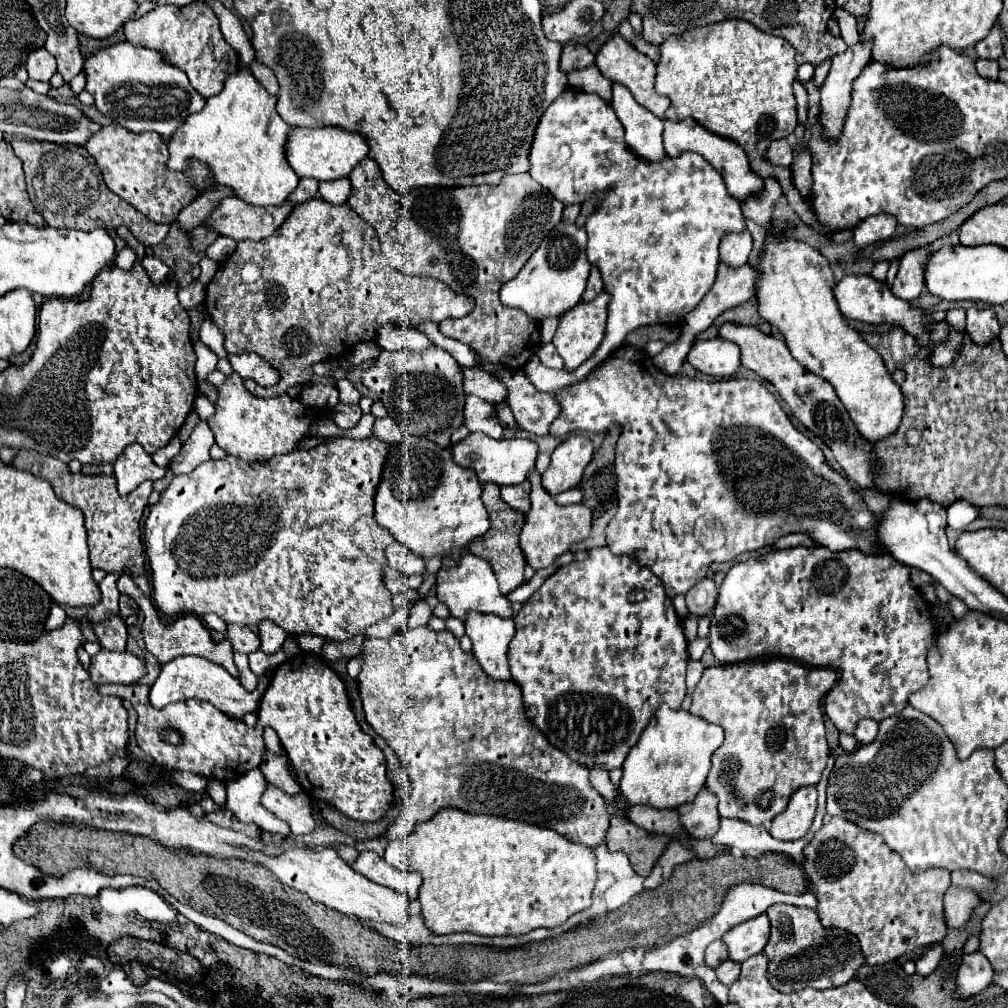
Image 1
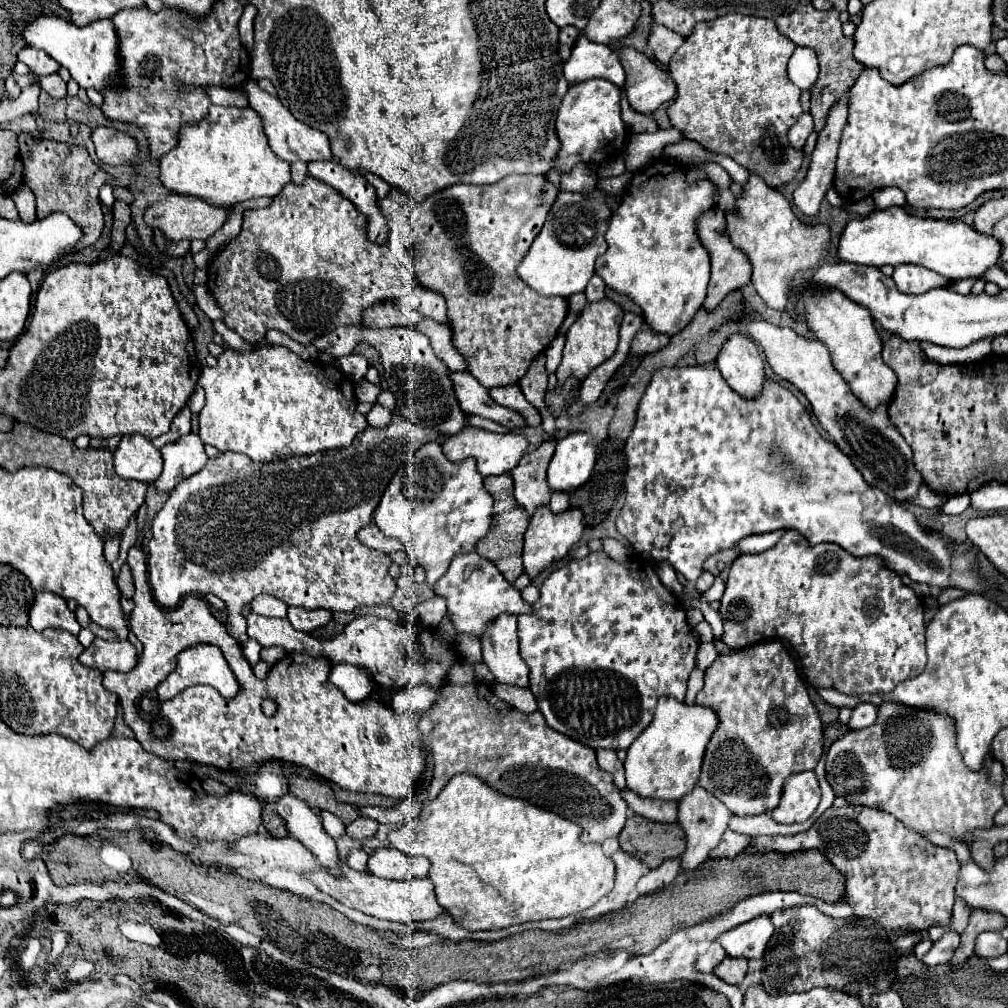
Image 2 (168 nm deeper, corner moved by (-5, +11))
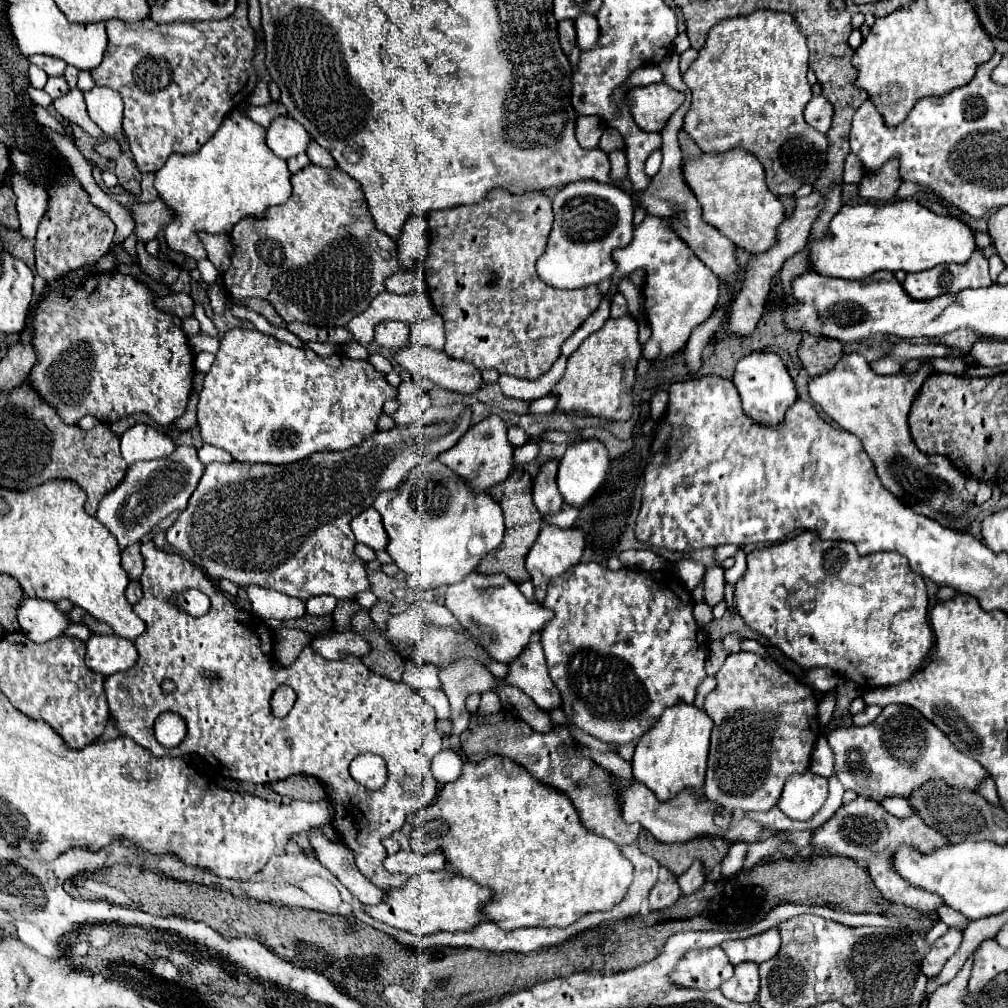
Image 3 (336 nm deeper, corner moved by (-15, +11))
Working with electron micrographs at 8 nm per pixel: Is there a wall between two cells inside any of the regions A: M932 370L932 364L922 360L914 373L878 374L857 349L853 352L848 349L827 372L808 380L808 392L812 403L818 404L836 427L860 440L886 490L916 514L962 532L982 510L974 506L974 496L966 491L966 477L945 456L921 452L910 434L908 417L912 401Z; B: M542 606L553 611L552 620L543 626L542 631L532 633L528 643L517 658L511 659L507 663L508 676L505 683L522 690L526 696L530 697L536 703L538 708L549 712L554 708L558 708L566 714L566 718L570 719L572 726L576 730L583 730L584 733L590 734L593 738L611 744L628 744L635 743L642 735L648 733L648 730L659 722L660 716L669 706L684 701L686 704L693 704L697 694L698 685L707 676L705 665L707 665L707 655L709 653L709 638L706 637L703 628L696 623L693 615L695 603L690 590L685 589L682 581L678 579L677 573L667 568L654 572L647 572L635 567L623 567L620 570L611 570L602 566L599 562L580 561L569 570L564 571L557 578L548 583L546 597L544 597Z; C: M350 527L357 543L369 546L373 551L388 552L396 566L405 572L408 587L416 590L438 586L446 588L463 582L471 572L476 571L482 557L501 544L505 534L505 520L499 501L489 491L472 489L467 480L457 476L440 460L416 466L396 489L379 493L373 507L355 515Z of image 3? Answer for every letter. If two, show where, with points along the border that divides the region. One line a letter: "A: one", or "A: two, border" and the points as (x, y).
A: one
B: two, border (540, 632), (539, 642), (548, 675), (560, 696), (561, 707)
C: two, border (372, 507), (379, 514), (380, 521), (387, 534), (388, 540), (385, 549)

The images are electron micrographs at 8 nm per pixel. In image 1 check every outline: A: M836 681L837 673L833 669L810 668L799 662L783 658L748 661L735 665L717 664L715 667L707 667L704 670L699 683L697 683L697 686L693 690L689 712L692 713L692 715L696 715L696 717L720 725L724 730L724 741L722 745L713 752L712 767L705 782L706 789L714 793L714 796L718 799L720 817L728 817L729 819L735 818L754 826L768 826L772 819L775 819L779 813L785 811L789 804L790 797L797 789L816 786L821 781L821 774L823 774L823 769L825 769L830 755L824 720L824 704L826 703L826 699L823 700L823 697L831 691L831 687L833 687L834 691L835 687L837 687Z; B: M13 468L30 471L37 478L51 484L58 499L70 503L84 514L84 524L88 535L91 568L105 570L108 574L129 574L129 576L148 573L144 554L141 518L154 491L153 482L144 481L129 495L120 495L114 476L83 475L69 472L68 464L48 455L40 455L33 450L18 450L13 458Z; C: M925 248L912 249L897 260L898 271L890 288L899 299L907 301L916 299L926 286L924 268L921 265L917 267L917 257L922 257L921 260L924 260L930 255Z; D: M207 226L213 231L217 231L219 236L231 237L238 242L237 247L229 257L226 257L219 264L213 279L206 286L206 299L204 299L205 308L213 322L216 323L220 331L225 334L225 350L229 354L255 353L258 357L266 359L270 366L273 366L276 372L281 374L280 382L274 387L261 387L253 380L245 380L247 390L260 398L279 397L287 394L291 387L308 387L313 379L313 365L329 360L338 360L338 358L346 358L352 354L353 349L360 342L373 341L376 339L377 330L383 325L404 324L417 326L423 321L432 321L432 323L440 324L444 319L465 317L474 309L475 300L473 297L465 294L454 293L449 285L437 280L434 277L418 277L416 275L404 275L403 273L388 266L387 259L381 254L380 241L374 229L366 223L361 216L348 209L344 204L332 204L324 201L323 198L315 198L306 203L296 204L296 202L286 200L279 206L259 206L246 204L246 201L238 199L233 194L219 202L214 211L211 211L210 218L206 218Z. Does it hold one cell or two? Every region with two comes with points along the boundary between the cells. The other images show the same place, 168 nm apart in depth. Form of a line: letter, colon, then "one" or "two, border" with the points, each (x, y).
A: one
B: one
C: one
D: two, border (296, 204), (269, 236), (259, 240), (247, 238), (238, 242)

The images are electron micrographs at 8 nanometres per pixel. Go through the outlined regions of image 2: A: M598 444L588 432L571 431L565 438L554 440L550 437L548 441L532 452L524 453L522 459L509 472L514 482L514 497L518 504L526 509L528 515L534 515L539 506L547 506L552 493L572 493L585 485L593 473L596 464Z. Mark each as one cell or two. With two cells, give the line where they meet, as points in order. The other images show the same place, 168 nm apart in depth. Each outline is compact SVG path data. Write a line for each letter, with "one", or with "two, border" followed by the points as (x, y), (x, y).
A: two, border (557, 441), (546, 471), (546, 481), (549, 489), (553, 492)

